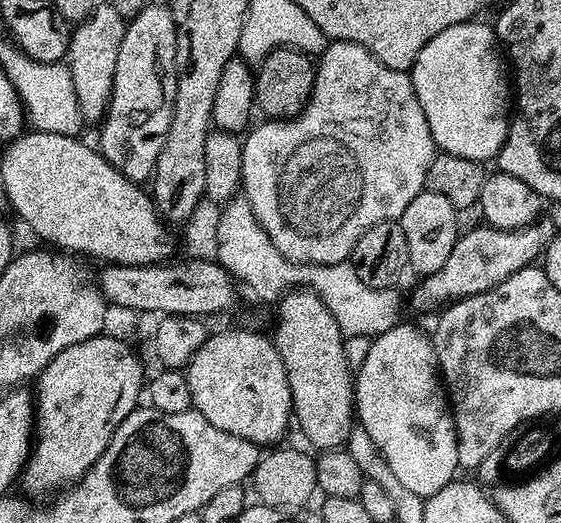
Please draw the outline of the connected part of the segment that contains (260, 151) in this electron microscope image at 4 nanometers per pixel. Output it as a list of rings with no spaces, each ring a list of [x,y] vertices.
[[[332,41],[327,49],[318,55],[315,68],[315,87],[311,89],[311,99],[296,118],[263,120],[260,123],[255,131],[252,129],[246,135],[248,138],[242,139],[241,172],[243,181],[241,192],[249,200],[253,212],[257,216],[261,228],[265,228],[269,240],[273,240],[273,244],[277,244],[279,251],[290,262],[311,262],[315,266],[320,266],[321,264],[337,264],[348,261],[351,253],[355,251],[357,240],[361,240],[361,236],[365,236],[365,232],[369,232],[369,228],[373,228],[373,224],[394,222],[399,219],[405,212],[405,208],[409,208],[409,200],[413,200],[413,196],[417,196],[425,189],[429,164],[437,153],[435,141],[429,132],[429,120],[425,120],[425,112],[421,112],[421,100],[417,100],[417,92],[411,83],[410,73],[405,70],[394,70],[381,64],[381,60],[377,60],[377,56],[373,56],[365,48],[361,48],[361,44],[352,42]]]

